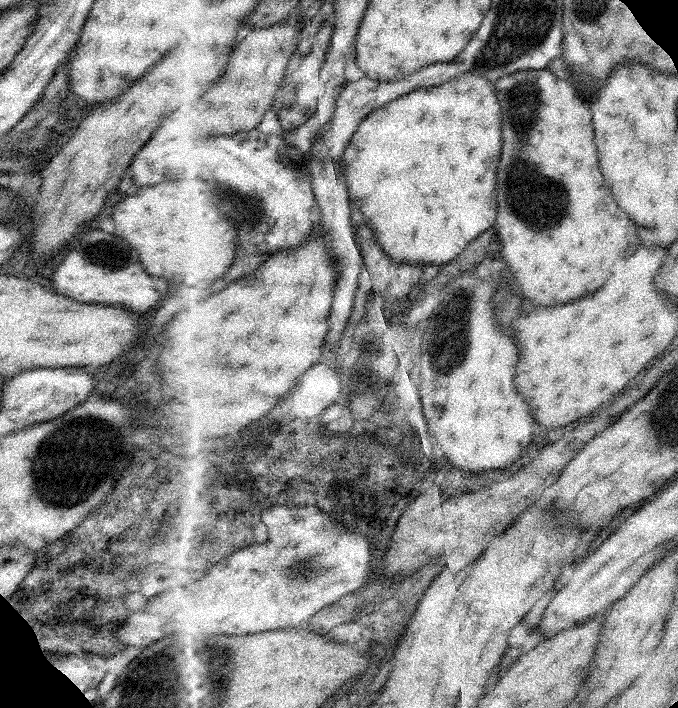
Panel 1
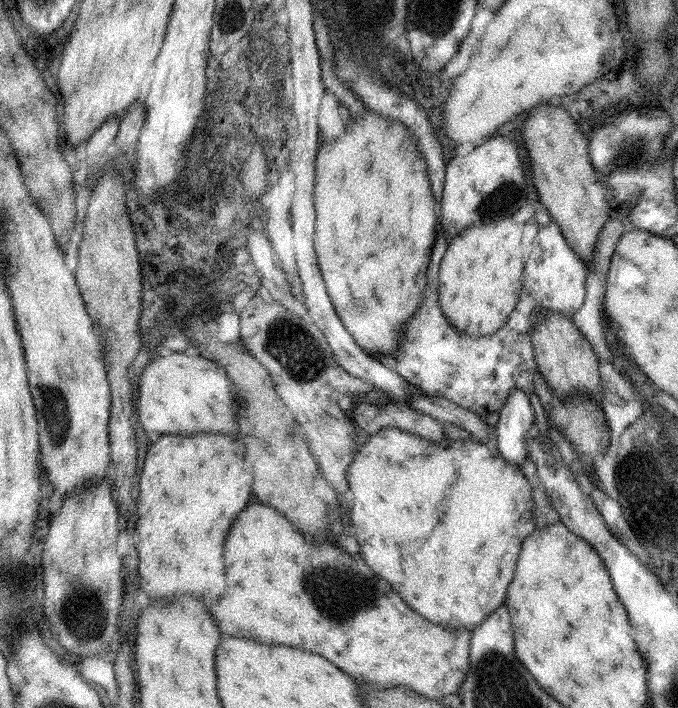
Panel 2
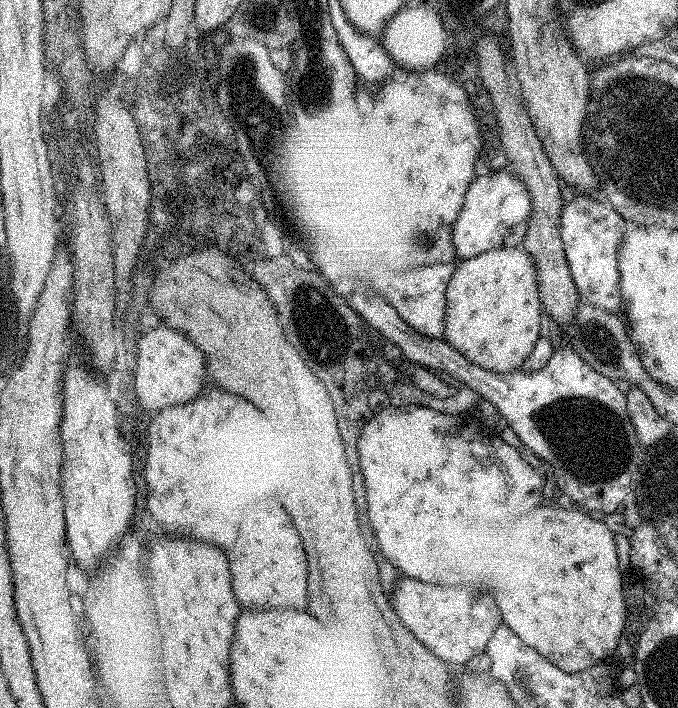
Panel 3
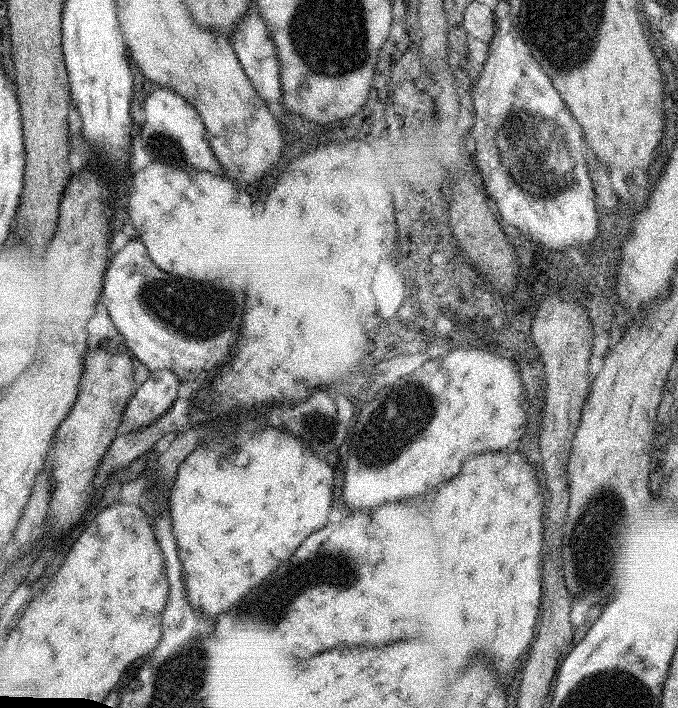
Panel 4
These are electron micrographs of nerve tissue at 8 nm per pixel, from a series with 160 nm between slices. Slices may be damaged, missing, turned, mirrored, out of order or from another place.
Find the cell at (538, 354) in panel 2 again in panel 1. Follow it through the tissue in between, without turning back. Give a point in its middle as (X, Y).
(256, 72)

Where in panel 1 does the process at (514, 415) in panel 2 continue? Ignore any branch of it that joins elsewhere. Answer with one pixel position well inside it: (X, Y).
(522, 29)

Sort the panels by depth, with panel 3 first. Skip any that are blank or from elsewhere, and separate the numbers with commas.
3, 2, 1, 4

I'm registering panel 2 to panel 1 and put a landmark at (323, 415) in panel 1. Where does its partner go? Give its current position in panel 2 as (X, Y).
(270, 289)

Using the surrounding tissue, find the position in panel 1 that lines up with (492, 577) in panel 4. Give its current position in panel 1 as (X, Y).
(634, 317)

